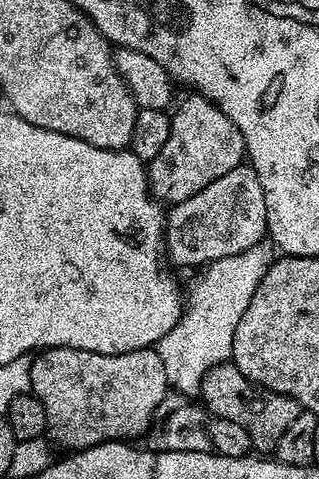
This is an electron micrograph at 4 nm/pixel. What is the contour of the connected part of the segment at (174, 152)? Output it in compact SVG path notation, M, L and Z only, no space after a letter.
M191 93L178 106L178 111L170 114L170 131L164 148L148 163L150 193L162 204L183 202L200 188L208 188L212 180L220 180L232 172L232 168L243 165L246 158L244 136L216 104L200 94Z

